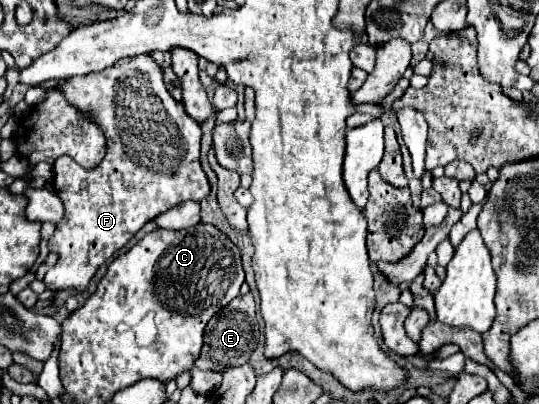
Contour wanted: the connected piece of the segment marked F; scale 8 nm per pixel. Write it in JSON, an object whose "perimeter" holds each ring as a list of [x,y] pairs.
{"perimeter":[[[150,56],[120,60],[102,72],[88,74],[86,78],[70,78],[60,86],[60,90],[64,92],[66,100],[70,100],[70,104],[86,112],[104,130],[108,140],[104,160],[92,170],[80,168],[70,156],[60,156],[54,162],[52,184],[60,200],[66,204],[66,226],[56,226],[56,232],[48,242],[50,252],[60,254],[60,260],[54,268],[48,270],[44,282],[54,286],[52,290],[66,288],[84,292],[96,270],[146,222],[186,200],[204,200],[210,194],[210,182],[200,166],[200,124],[184,112],[182,102],[176,102],[168,94],[162,80],[162,68]]]}

